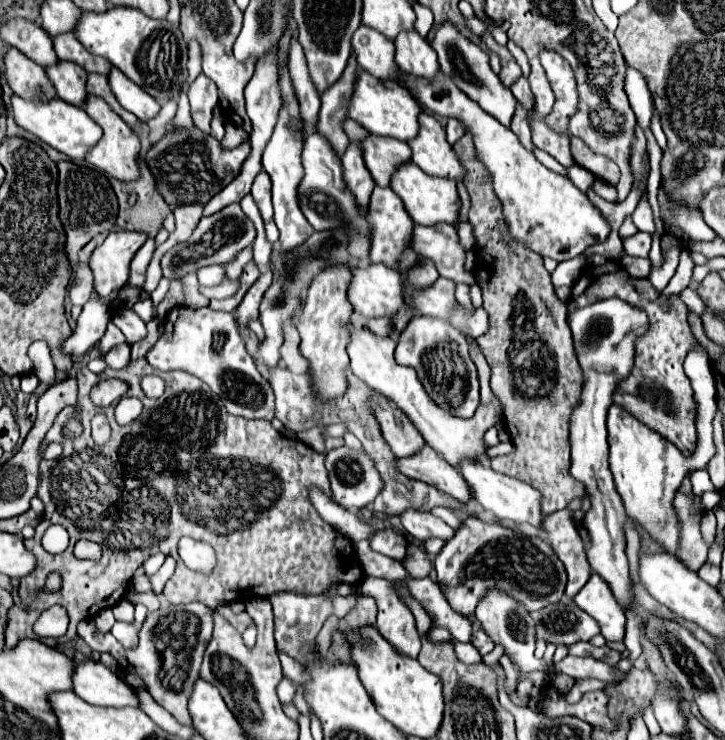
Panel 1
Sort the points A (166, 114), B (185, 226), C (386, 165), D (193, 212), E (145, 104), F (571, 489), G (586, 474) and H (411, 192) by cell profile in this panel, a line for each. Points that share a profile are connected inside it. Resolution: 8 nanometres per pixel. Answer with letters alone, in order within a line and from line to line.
A
B D
C
E
F
G
H

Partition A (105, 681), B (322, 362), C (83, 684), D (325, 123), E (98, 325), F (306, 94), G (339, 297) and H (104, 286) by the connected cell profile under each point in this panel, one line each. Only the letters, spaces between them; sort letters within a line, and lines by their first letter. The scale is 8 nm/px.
A C
B G
D
E
F
H

